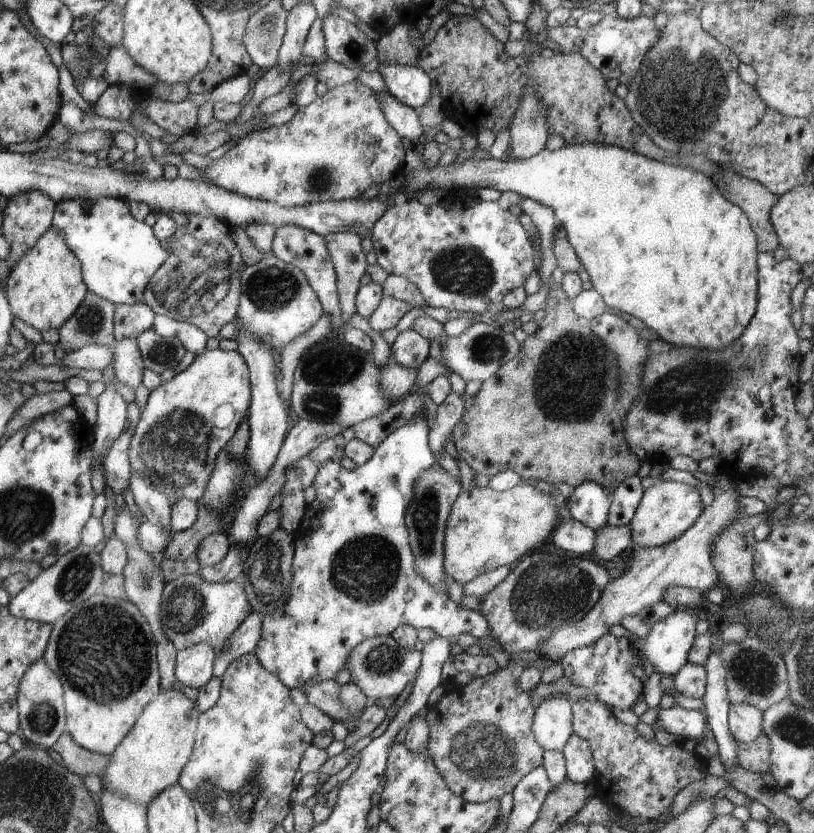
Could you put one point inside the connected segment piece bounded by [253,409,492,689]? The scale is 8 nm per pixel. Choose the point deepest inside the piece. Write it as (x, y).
(354, 577)

